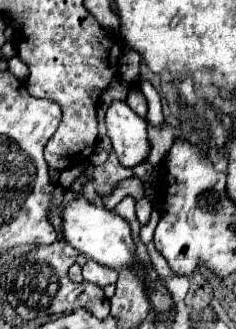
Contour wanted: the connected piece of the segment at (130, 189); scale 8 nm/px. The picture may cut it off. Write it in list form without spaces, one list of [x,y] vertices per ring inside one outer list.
[[[135,175],[120,181],[118,185],[116,185],[112,195],[104,199],[104,207],[112,211],[112,209],[114,209],[114,207],[116,207],[116,205],[118,205],[118,203],[128,195],[133,196],[136,201],[145,196],[144,185]]]

